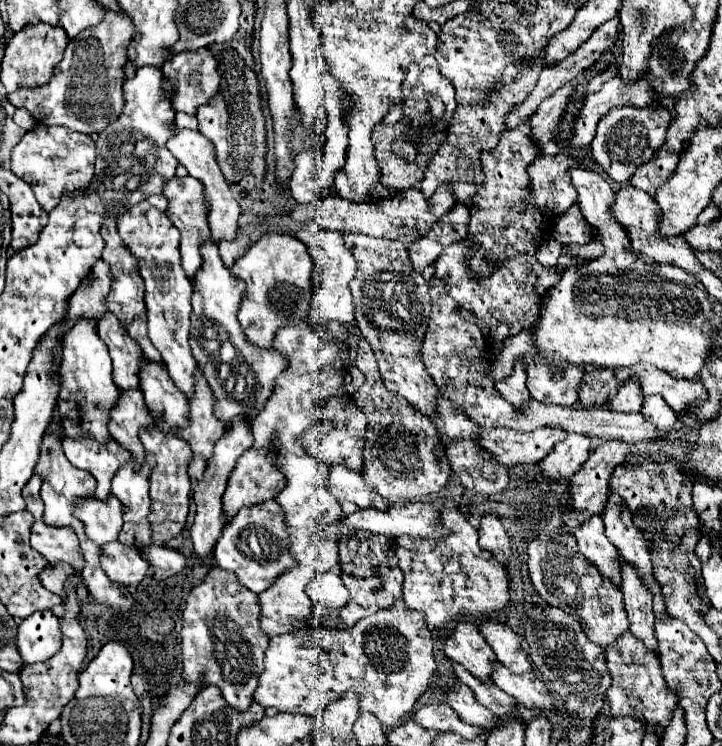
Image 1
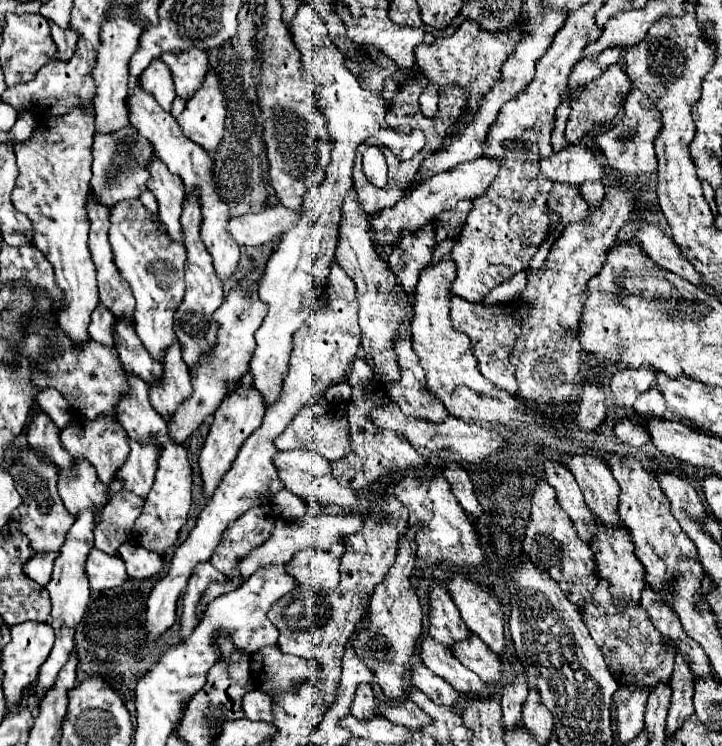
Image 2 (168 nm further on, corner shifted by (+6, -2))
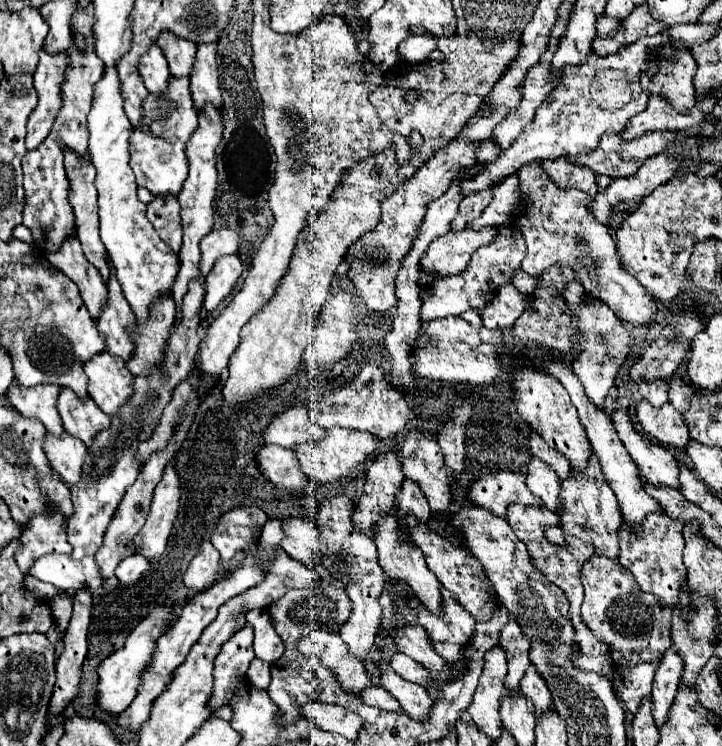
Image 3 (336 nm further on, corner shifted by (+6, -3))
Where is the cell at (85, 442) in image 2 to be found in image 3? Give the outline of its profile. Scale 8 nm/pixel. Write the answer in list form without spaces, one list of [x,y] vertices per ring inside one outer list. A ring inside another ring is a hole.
[[[61,389],[57,407],[65,431],[79,437],[85,445],[91,445],[95,433],[109,427],[109,415],[105,415],[91,399],[81,401],[81,397],[77,397],[71,389]]]

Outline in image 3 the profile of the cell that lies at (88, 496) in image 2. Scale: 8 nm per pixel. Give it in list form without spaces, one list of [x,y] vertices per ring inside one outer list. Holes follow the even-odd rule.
[[[47,433],[43,449],[49,459],[49,465],[61,475],[67,485],[73,485],[81,479],[81,465],[87,455],[87,449],[85,445],[81,445],[81,441],[77,441],[77,437],[69,433],[53,437],[51,433]]]

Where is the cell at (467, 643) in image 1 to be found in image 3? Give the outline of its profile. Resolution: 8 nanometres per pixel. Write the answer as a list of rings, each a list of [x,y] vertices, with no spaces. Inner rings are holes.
[[[385,515],[377,521],[375,525],[375,535],[373,535],[373,541],[377,545],[377,553],[379,553],[379,565],[381,569],[385,571],[387,577],[393,577],[393,579],[399,579],[399,581],[405,581],[413,591],[415,595],[423,601],[423,605],[439,615],[441,613],[441,593],[439,593],[439,579],[427,569],[425,565],[425,557],[421,553],[421,549],[413,547],[413,545],[405,545],[405,541],[399,541],[401,537],[401,529],[397,529],[397,519],[395,515]]]

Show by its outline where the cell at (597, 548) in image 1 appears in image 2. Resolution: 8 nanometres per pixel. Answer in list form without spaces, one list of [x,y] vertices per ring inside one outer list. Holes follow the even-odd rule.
[[[551,462],[545,464],[545,472],[547,482],[557,492],[557,504],[567,512],[579,540],[585,540],[589,544],[589,536],[593,536],[593,514],[589,512],[589,508],[585,508],[583,494],[579,490],[579,484],[575,482],[575,476],[571,474],[571,470]]]

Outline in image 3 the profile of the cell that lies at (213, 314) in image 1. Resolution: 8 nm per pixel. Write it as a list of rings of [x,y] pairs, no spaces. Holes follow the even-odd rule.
[[[205,105],[205,109],[199,113],[199,127],[193,131],[191,139],[187,141],[185,155],[189,161],[189,177],[185,179],[185,185],[179,193],[179,205],[181,205],[181,219],[183,219],[183,247],[181,247],[181,269],[177,275],[177,281],[173,283],[173,299],[177,303],[177,319],[181,317],[181,299],[187,293],[189,281],[199,277],[199,241],[205,237],[205,233],[213,227],[213,197],[217,187],[217,169],[215,169],[215,149],[221,141],[223,133],[223,113],[219,109],[213,109],[213,105]]]

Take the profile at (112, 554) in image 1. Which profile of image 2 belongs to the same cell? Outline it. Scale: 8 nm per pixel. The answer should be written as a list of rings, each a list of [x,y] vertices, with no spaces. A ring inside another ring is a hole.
[[[97,548],[89,552],[87,558],[87,576],[91,590],[107,590],[107,588],[117,588],[127,580],[125,572],[125,562],[121,556],[109,556]]]

